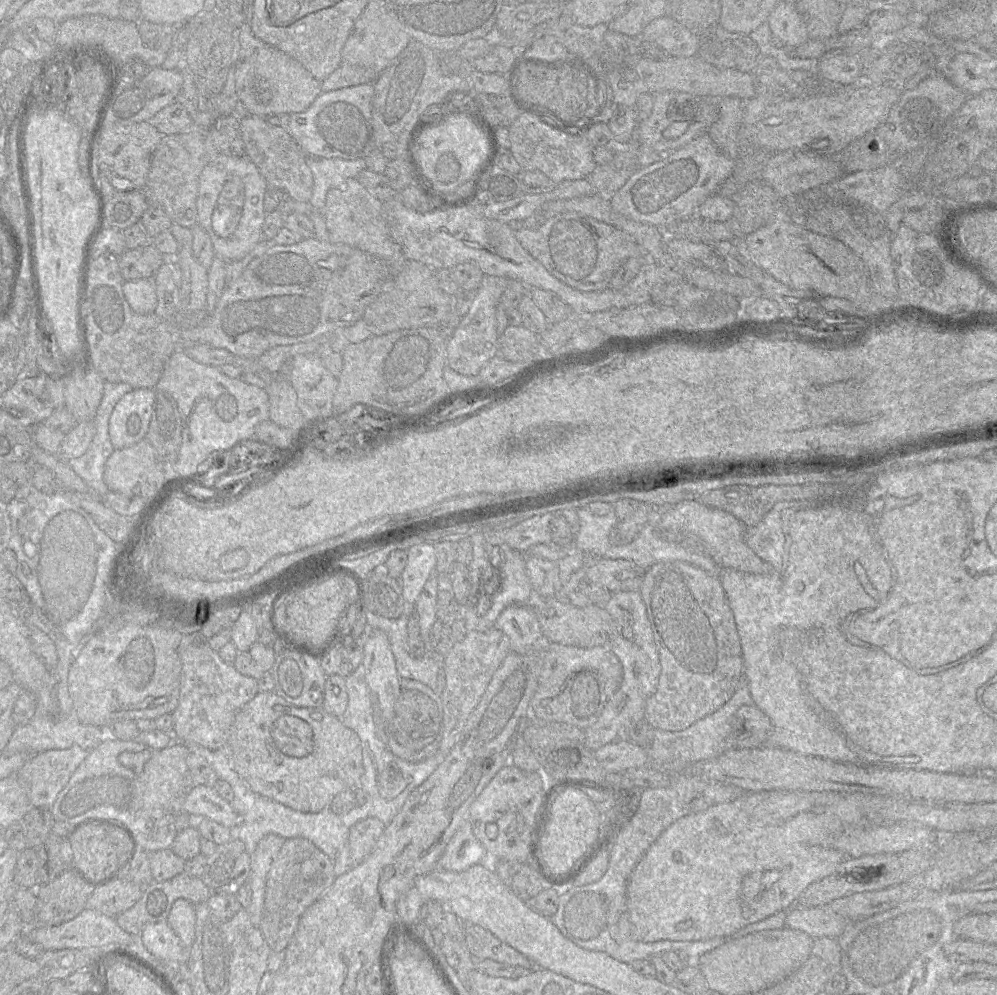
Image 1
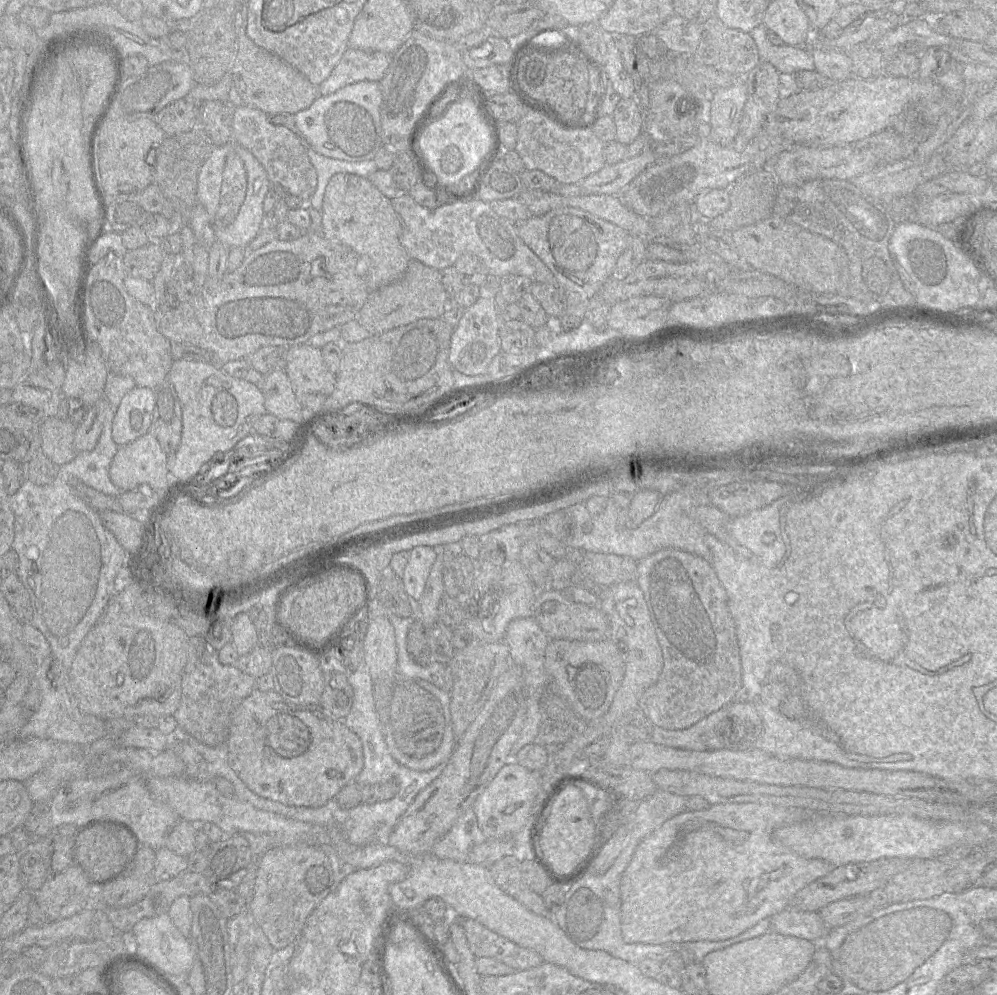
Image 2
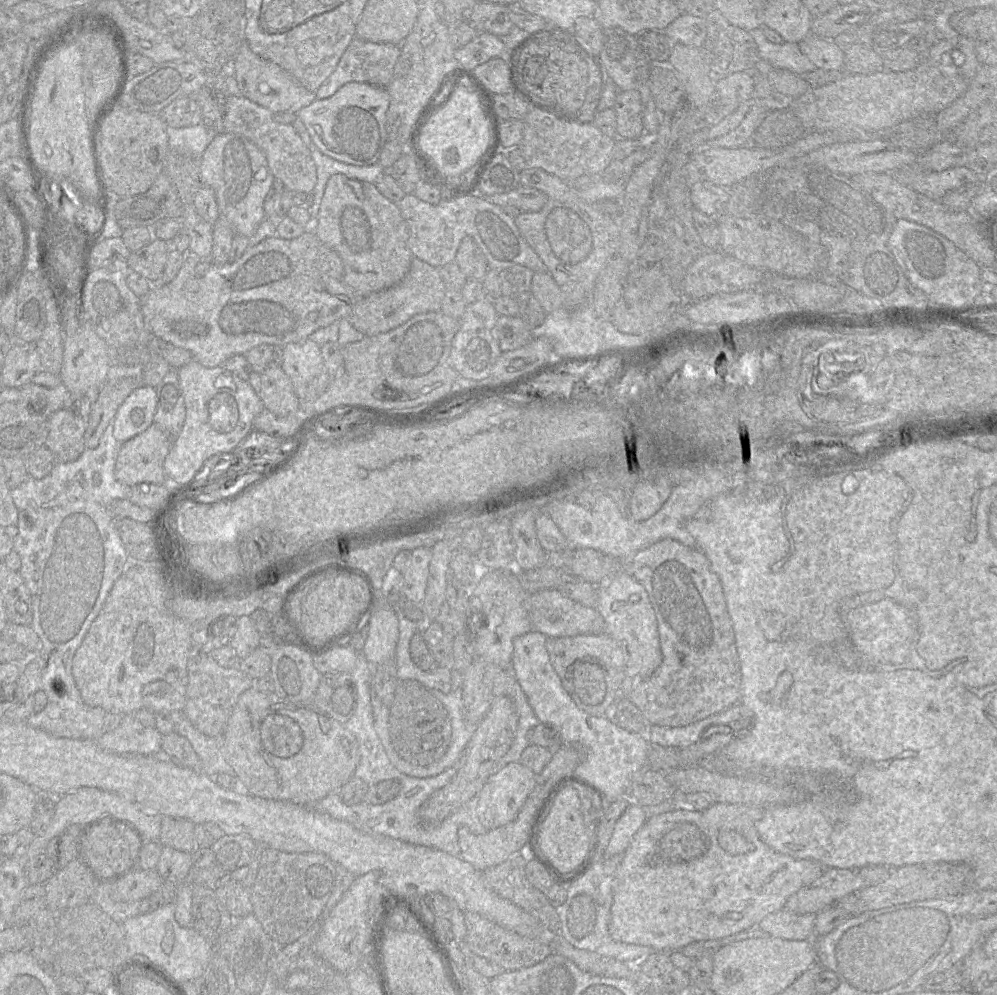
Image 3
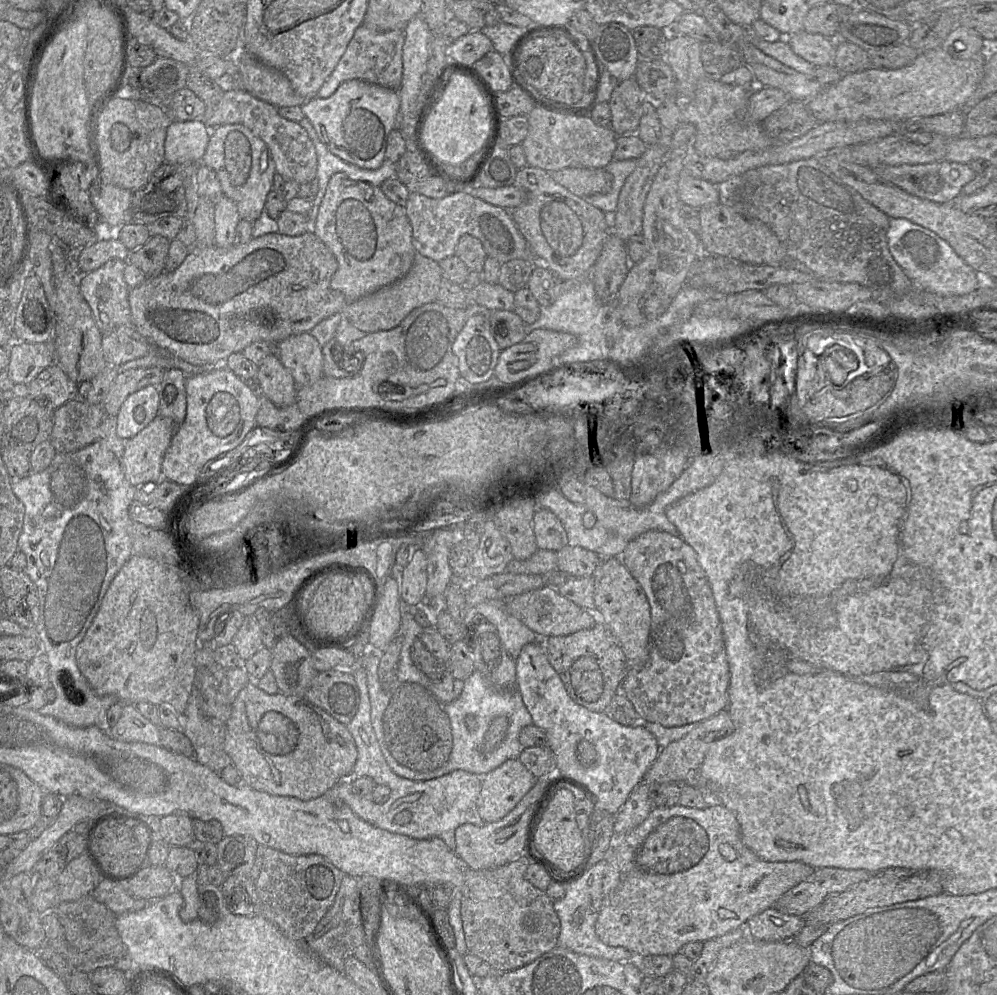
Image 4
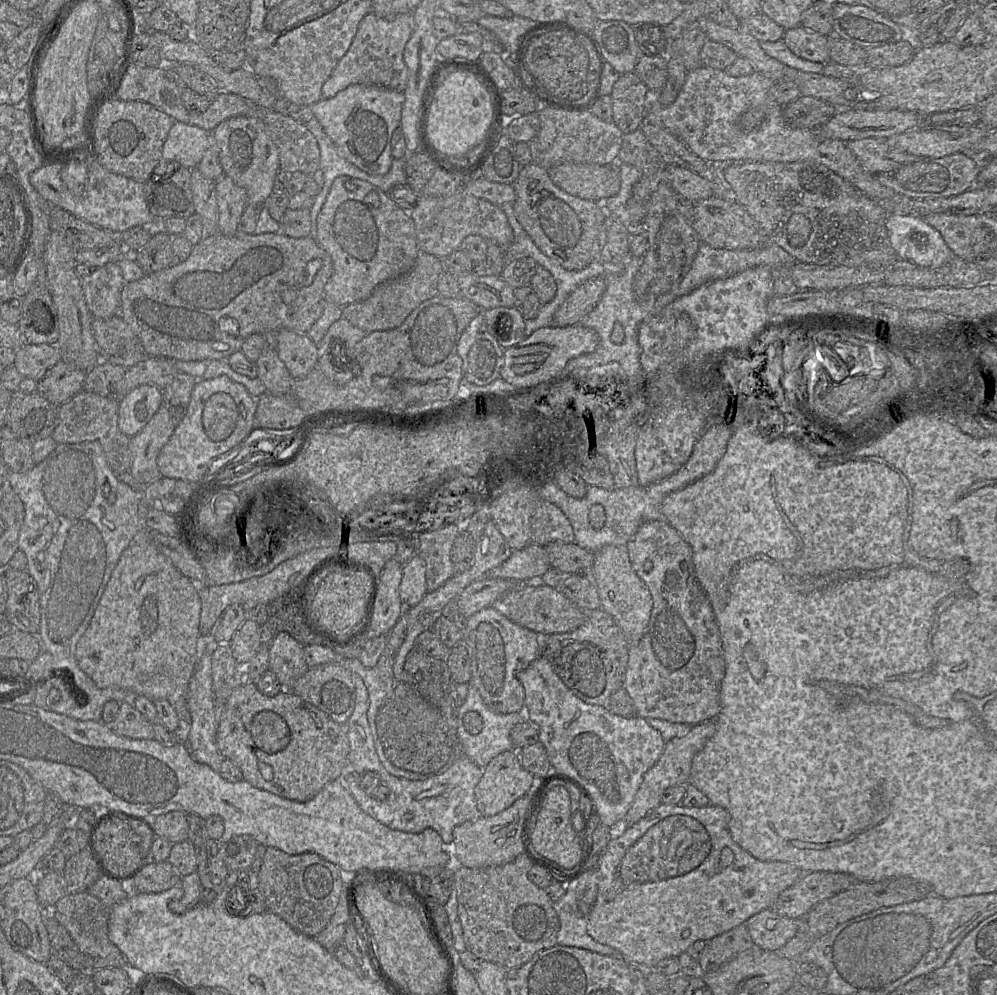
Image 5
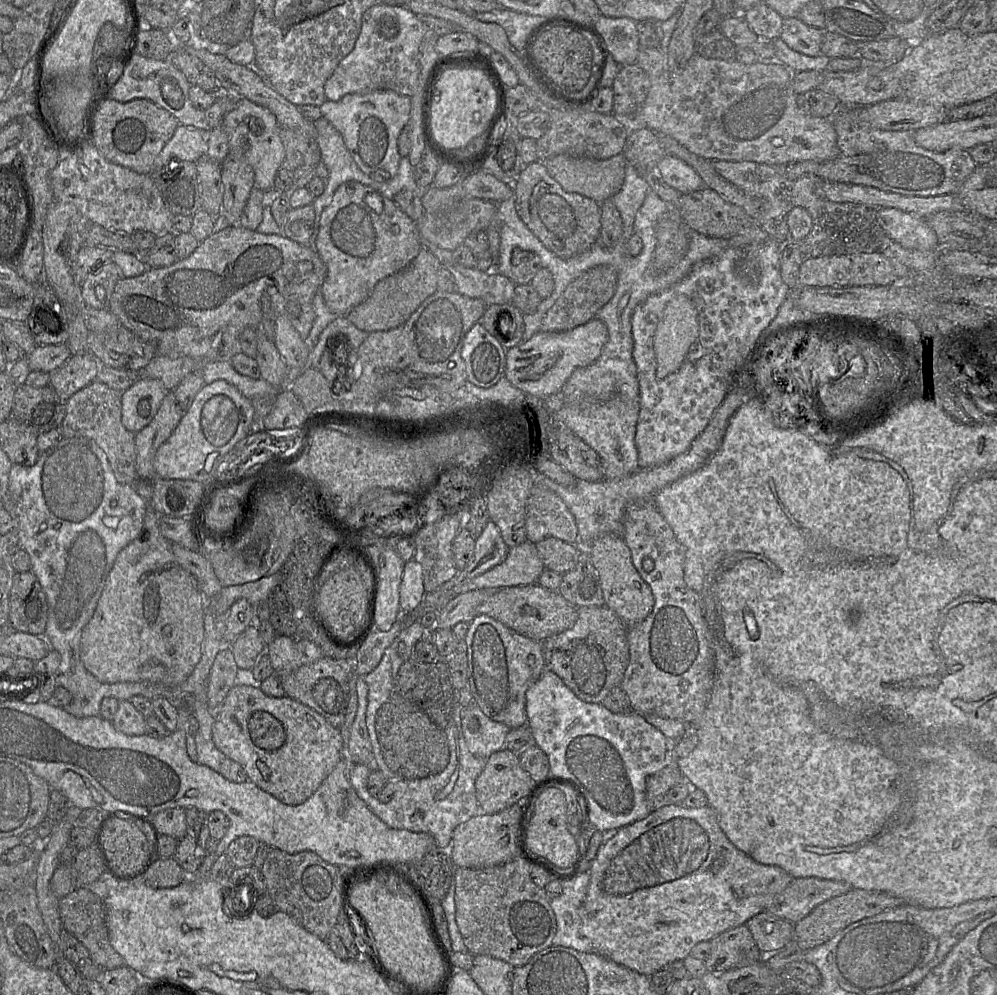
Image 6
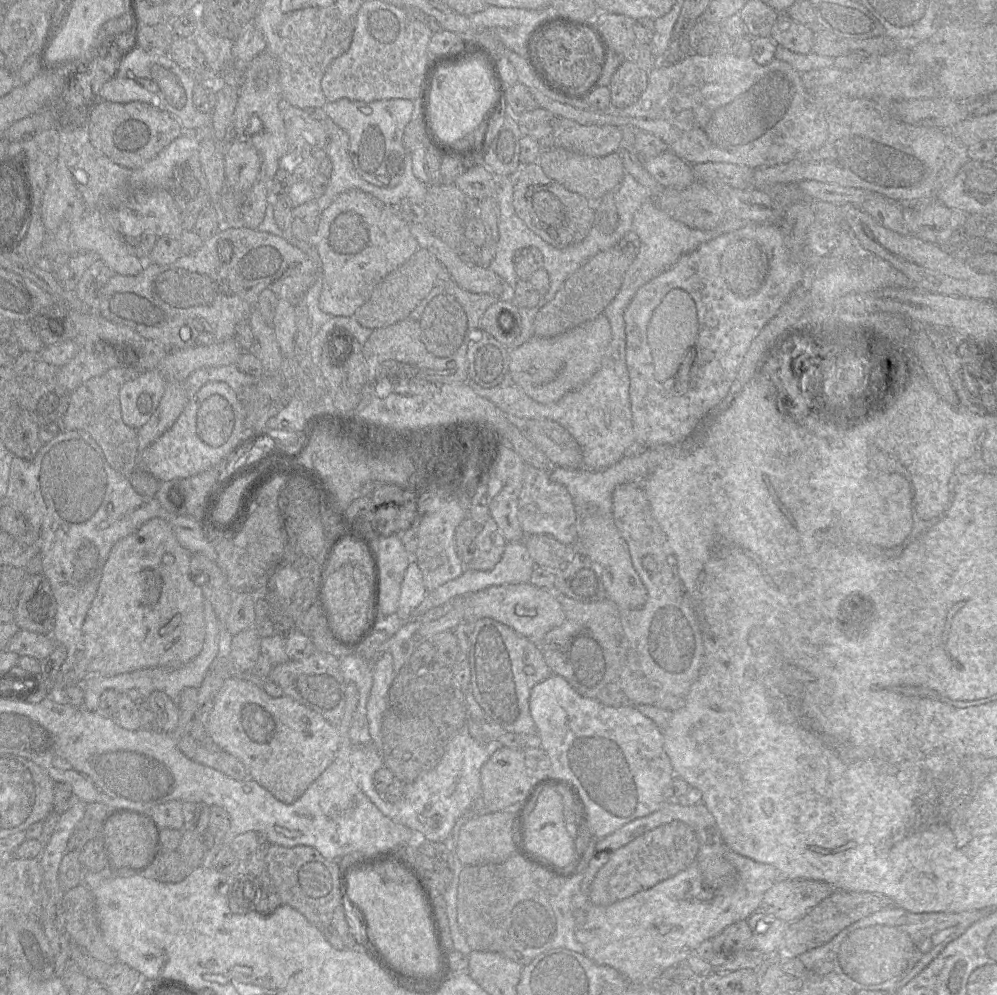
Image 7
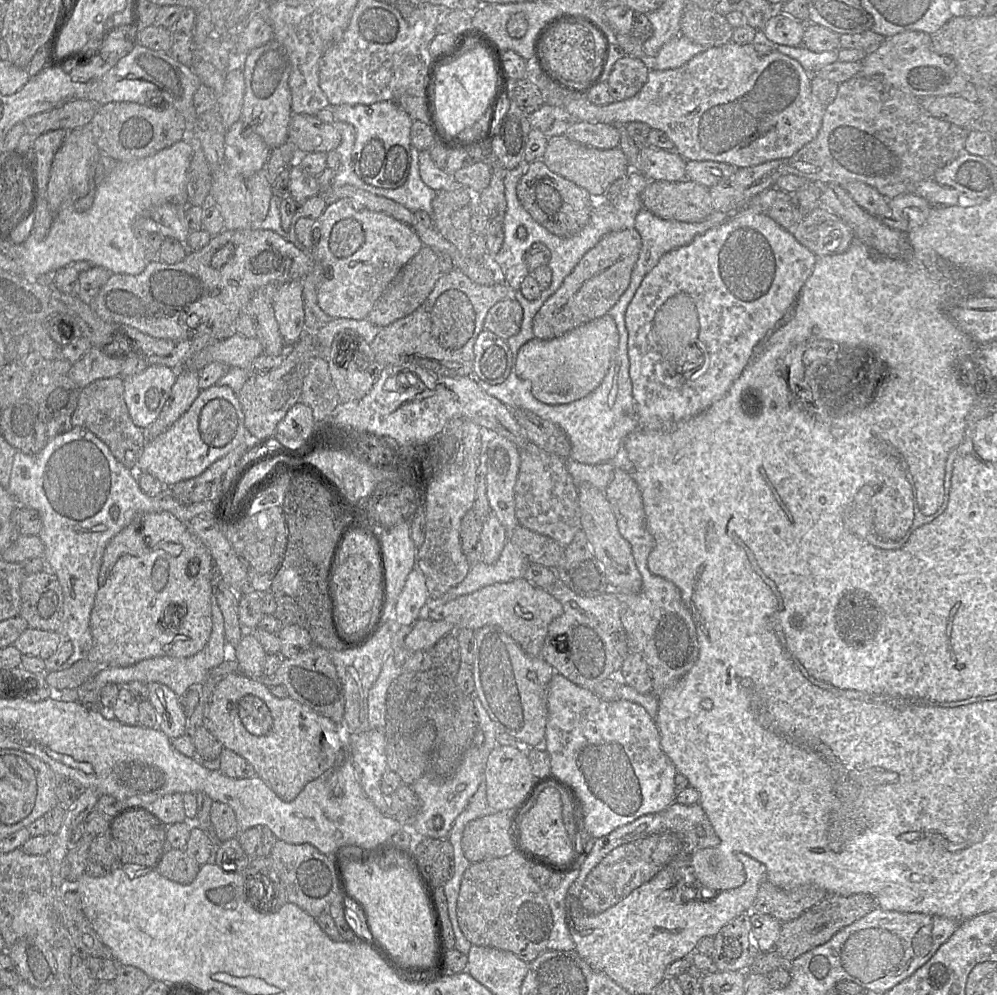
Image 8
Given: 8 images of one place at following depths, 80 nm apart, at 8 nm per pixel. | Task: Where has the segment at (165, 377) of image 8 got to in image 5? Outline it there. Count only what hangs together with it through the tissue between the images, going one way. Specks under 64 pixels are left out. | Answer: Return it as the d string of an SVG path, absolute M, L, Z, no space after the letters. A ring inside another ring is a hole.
M144 384L120 399L118 427L129 437L136 435L153 417L163 403L163 391L155 385Z

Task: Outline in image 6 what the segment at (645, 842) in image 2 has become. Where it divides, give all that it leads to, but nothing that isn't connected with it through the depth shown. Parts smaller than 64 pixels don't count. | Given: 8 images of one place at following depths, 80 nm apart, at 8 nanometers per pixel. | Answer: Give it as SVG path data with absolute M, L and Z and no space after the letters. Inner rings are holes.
M664 803L647 817L617 831L607 831L605 835L606 839L599 847L589 870L590 882L586 897L580 907L580 932L591 941L594 952L648 977L659 970L665 969L671 962L684 960L690 955L692 948L697 943L711 941L724 931L746 924L751 917L764 911L773 897L793 880L793 877L782 868L759 864L749 855L736 848L721 829L718 814L708 804L703 807L690 808L682 804Z

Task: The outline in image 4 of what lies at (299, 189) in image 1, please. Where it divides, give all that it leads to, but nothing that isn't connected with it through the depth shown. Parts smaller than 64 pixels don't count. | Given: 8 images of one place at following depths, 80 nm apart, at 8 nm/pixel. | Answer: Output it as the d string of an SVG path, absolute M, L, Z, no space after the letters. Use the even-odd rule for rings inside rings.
M229 88L215 108L208 109L202 120L210 128L224 124L241 124L267 145L275 164L276 173L287 181L310 183L317 175L317 154L307 132L299 124L281 117L278 108L262 101L242 88Z

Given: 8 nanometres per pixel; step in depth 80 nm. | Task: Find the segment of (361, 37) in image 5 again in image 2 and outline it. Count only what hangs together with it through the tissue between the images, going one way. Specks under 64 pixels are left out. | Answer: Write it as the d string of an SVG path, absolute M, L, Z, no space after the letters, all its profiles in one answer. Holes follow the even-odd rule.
M348 47L327 79L318 86L320 96L361 81L379 82L389 67L391 56Z

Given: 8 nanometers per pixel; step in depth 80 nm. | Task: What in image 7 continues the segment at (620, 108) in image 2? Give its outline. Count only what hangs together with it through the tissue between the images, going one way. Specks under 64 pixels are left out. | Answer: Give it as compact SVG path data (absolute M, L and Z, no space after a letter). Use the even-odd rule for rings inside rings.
M626 60L616 70L609 84L612 106L626 108L634 104L648 85L648 73L635 62Z

